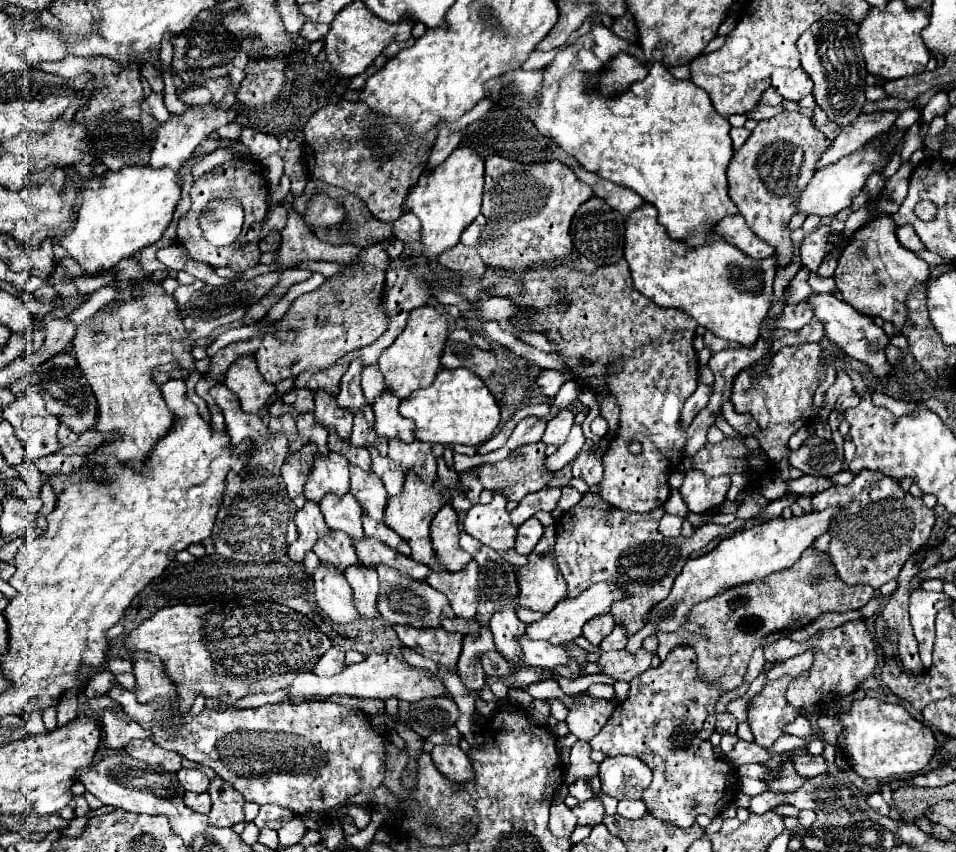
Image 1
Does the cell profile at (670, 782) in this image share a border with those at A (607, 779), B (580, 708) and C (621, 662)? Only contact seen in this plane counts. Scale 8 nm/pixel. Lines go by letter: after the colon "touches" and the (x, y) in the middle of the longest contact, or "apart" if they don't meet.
A: touches (642, 761)
B: touches (603, 725)
C: touches (640, 674)

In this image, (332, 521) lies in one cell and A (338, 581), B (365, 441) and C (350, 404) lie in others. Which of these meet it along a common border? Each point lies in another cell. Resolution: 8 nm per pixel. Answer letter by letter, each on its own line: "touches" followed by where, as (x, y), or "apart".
A: apart
B: apart
C: apart

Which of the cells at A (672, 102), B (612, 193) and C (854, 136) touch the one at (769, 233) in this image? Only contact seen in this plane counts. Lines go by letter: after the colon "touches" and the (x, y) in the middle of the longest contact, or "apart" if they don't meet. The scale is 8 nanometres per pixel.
A: touches (727, 184)
B: apart
C: touches (820, 154)

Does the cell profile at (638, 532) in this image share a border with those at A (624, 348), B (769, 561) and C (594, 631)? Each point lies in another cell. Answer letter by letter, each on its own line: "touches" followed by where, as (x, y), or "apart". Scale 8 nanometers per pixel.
A: touches (626, 510)
B: touches (668, 594)
C: touches (612, 617)

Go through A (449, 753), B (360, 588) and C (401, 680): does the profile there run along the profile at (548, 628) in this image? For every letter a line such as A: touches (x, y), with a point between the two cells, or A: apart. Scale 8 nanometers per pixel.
A: apart
B: apart
C: apart

